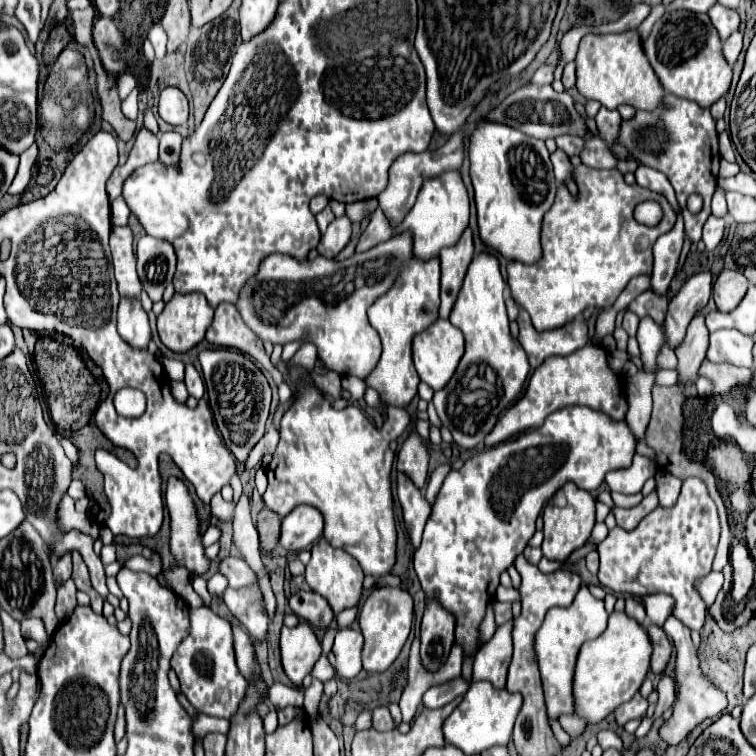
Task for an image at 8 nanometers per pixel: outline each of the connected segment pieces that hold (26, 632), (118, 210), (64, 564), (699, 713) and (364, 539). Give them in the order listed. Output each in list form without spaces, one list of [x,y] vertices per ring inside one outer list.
[[[26,619],[26,621],[22,621],[22,635],[26,639],[34,639],[40,645],[48,643],[48,633],[46,633],[44,623],[40,619]]]
[[[116,197],[116,201],[112,201],[110,207],[112,207],[112,221],[120,221],[118,225],[126,225],[126,223],[128,223],[130,209],[128,209],[128,205],[124,203],[124,199],[122,199],[122,197]]]
[[[64,553],[60,557],[60,561],[54,565],[54,583],[56,583],[56,587],[60,587],[62,583],[66,583],[70,579],[70,573],[72,573],[70,553]]]
[[[668,617],[664,623],[664,631],[668,633],[668,637],[672,639],[672,643],[676,645],[676,681],[678,685],[678,697],[676,697],[676,705],[674,705],[674,715],[672,719],[668,719],[662,729],[660,735],[664,737],[664,741],[668,745],[678,743],[680,739],[684,739],[688,735],[688,731],[692,731],[700,721],[704,721],[706,717],[714,717],[718,715],[726,705],[726,697],[724,693],[720,693],[720,689],[716,689],[700,671],[698,667],[698,657],[696,657],[696,649],[690,641],[690,629],[686,625],[682,625],[680,621],[676,621],[676,617]]]
[[[308,377],[296,383],[296,393],[290,409],[280,421],[280,441],[272,455],[268,467],[268,489],[264,493],[264,503],[268,509],[286,517],[294,507],[306,503],[316,507],[324,515],[324,539],[338,549],[350,553],[362,565],[366,575],[382,577],[390,573],[396,563],[396,525],[390,493],[390,471],[394,461],[394,451],[388,447],[392,439],[408,427],[410,415],[406,409],[390,409],[382,429],[376,429],[360,409],[338,411],[324,397],[324,393]]]

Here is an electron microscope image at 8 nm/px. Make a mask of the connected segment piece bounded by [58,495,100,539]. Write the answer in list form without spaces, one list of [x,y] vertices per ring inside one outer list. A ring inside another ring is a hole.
[[[62,495],[60,505],[58,505],[58,527],[60,527],[62,533],[68,533],[68,531],[76,529],[76,531],[92,535],[94,539],[98,537],[98,529],[100,529],[90,519],[80,517],[80,513],[74,509],[74,499],[70,499],[68,495]]]

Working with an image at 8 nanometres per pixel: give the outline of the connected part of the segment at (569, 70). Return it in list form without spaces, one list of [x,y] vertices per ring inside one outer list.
[[[574,61],[572,63],[566,63],[564,75],[562,75],[562,83],[564,83],[566,89],[574,87],[574,83],[576,83],[576,63]]]

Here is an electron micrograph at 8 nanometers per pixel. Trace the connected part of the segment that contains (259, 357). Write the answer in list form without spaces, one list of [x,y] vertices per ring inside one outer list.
[[[220,303],[214,311],[212,325],[206,331],[206,339],[226,349],[240,349],[250,355],[262,369],[270,371],[270,357],[262,347],[262,339],[244,323],[240,311],[232,303]]]

